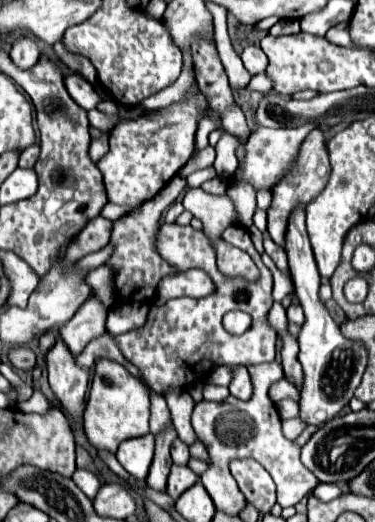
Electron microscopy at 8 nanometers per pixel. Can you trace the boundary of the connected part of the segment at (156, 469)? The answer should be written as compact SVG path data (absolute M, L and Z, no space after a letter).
M170 427L166 433L156 435L156 453L154 453L154 461L150 465L150 473L146 477L146 483L150 489L166 493L166 481L170 475L170 445L176 439L176 431L174 427Z

